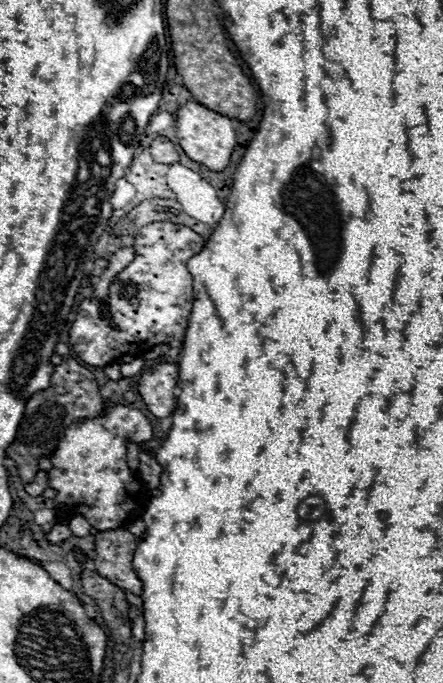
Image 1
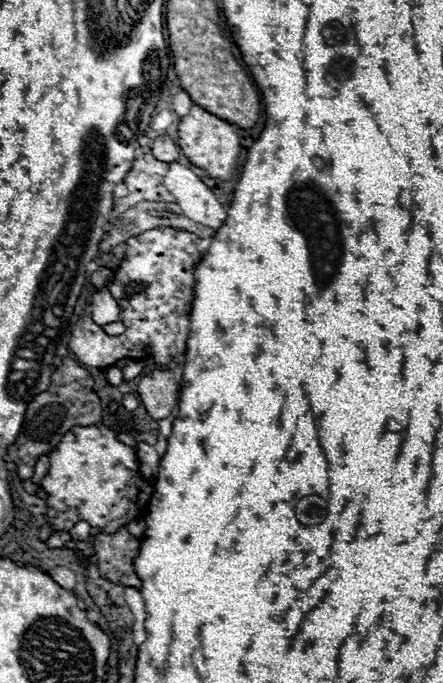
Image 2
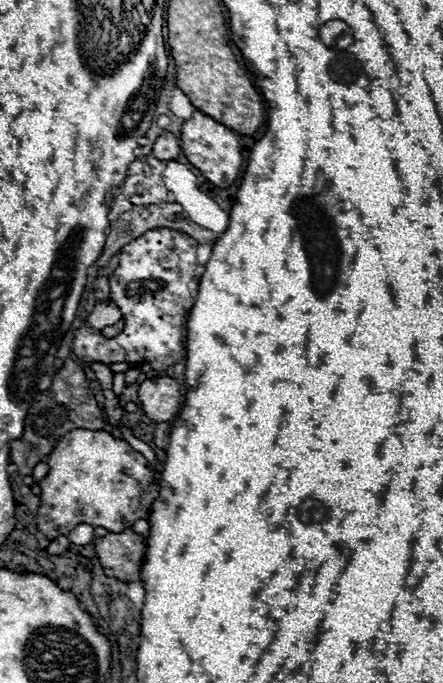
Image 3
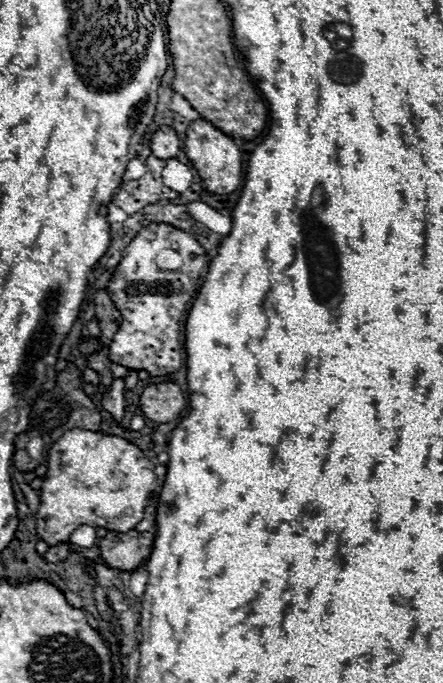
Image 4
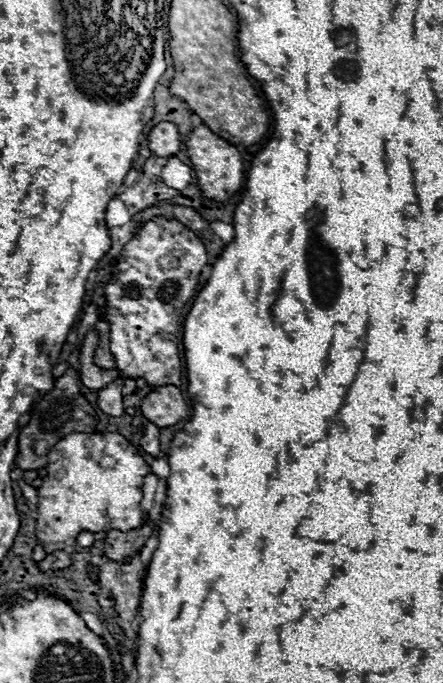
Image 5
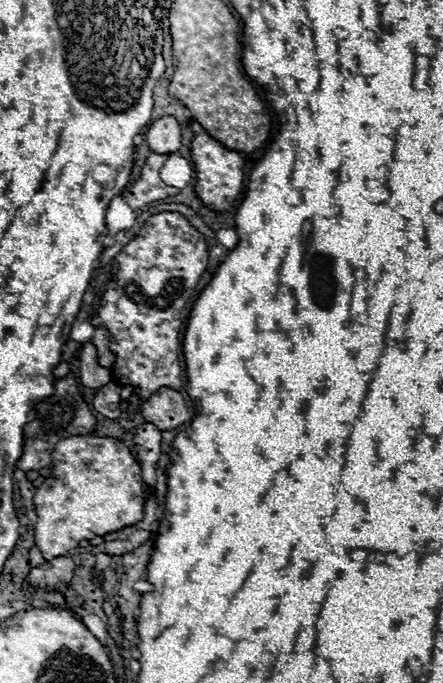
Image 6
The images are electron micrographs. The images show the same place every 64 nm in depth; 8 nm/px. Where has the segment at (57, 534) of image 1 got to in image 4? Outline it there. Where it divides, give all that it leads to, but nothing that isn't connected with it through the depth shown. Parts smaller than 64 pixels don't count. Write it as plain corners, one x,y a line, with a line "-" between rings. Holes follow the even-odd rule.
60,542
60,544
48,548
48,552
44,554
44,560
46,562
62,562
62,560
66,560
68,554
70,554
70,544
68,542

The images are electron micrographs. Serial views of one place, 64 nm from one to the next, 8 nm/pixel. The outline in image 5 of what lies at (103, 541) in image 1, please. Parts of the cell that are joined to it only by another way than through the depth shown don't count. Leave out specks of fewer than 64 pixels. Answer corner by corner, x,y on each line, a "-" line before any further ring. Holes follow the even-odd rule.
146,524
142,528
136,528
136,530
130,530
130,532
110,530
106,534
104,554
114,562
128,562
134,554
140,552
140,548
150,538
150,534
152,534
150,524

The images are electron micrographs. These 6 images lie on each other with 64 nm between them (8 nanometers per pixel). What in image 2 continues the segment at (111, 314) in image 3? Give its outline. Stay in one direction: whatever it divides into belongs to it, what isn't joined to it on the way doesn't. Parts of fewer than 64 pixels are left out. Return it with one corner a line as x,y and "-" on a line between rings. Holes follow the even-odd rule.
112,268
110,270
110,278
106,280
106,284
94,292
92,296
92,318
96,320
96,324
104,326
104,324
110,324
110,322
118,322
120,320
120,308
116,304
116,300
112,298
108,286
110,286
110,280
114,278
118,268

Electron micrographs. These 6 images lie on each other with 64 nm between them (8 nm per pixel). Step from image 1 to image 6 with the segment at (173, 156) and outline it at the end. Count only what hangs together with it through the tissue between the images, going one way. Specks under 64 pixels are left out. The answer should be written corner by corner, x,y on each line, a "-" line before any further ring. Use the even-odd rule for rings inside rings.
166,116
156,120
148,130
146,130
146,142
152,152
156,154
170,154
180,150
180,126
176,118

